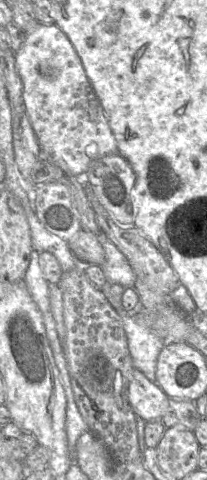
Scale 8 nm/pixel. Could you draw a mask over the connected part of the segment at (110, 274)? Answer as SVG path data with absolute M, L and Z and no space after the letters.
M99 234L99 240L105 251L102 267L107 283L119 284L125 288L134 287L136 275L122 252L105 236Z

